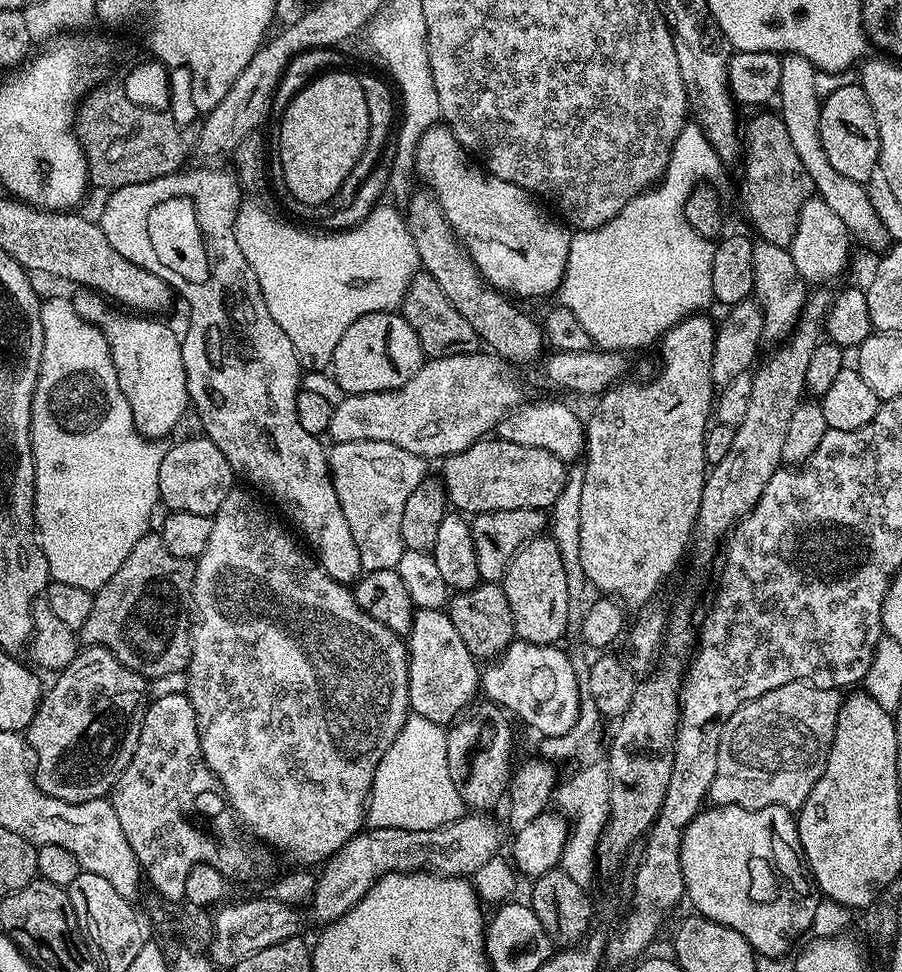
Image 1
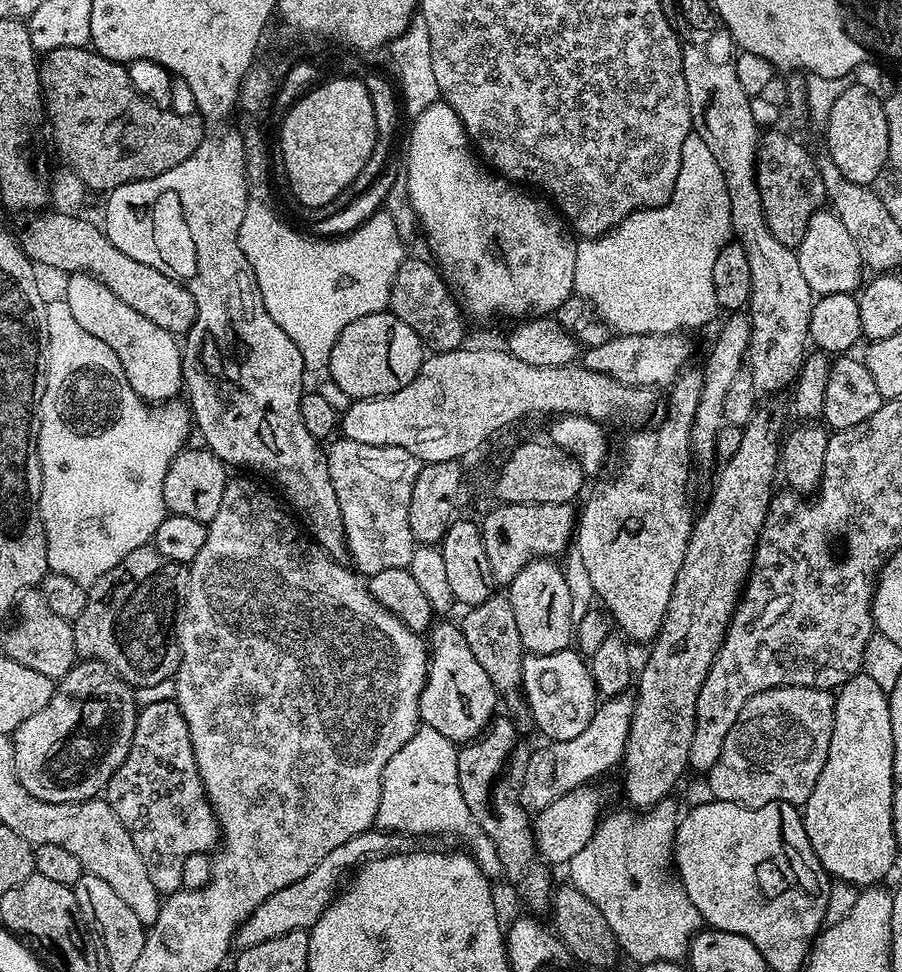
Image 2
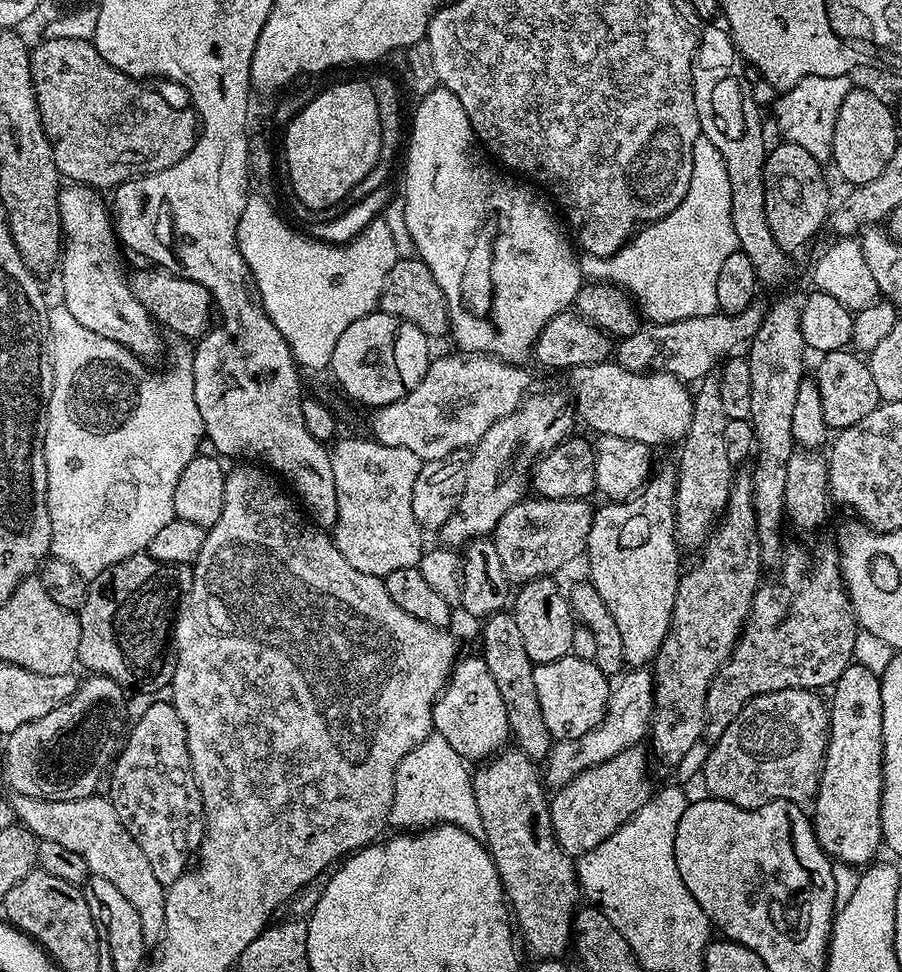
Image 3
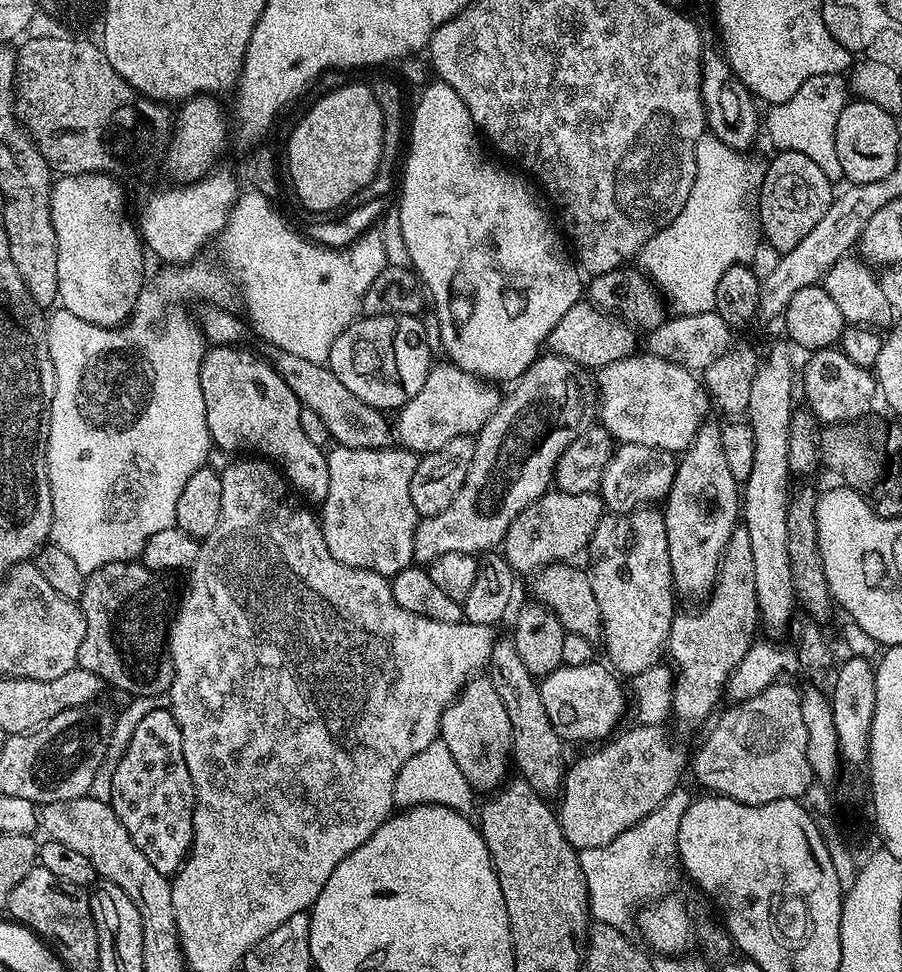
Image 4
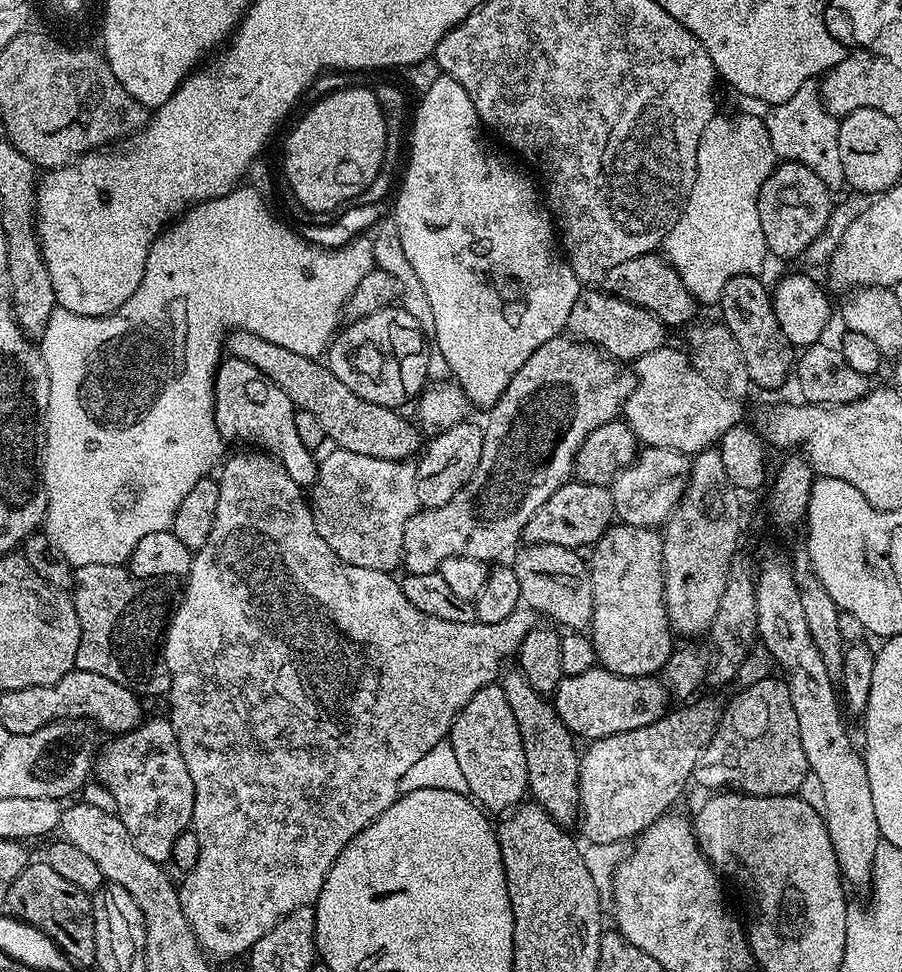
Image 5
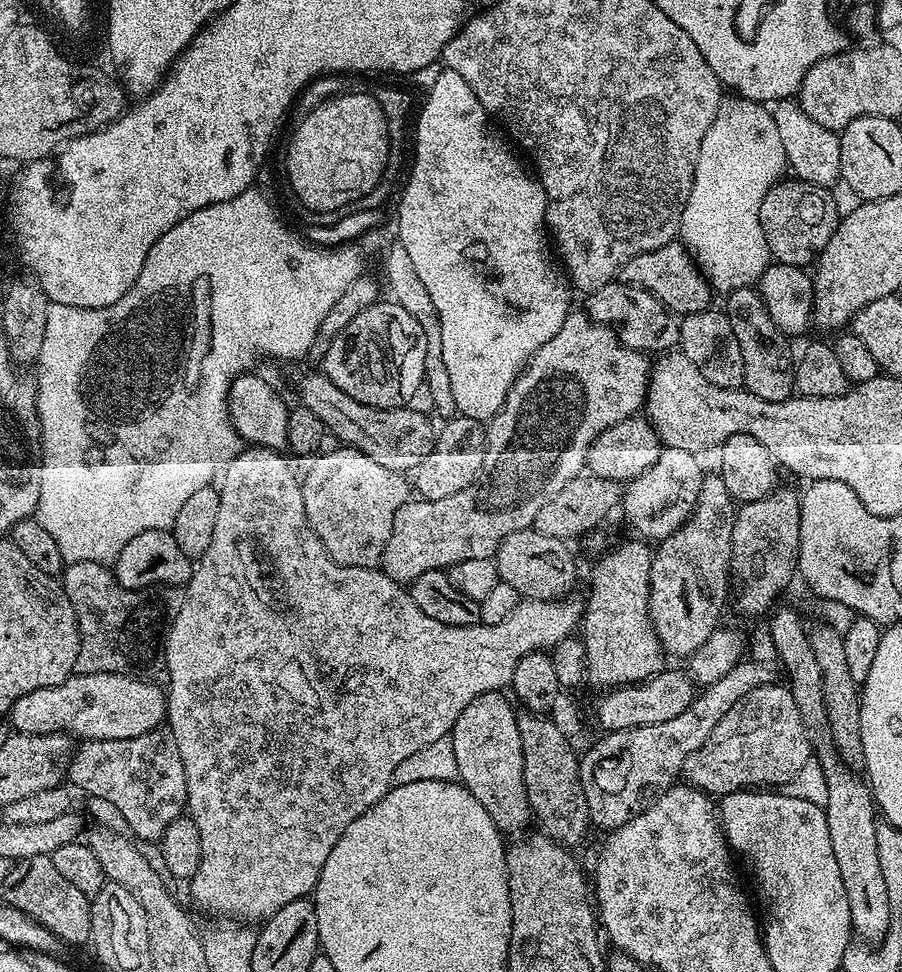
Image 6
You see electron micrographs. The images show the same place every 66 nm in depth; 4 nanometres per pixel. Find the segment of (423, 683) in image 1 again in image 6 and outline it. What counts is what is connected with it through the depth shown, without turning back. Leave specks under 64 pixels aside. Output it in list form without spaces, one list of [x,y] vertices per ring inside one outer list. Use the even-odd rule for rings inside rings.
[[[503,691],[484,692],[478,698],[474,698],[474,702],[470,702],[470,706],[466,706],[466,710],[462,710],[462,714],[458,714],[458,722],[454,722],[450,739],[454,746],[454,758],[458,758],[459,783],[468,788],[470,794],[474,794],[474,798],[478,798],[478,802],[482,802],[482,807],[486,809],[486,814],[490,814],[494,818],[494,822],[500,827],[501,833],[509,834],[508,832],[512,832],[511,834],[520,834],[529,827],[529,825],[527,826],[528,823],[533,823],[534,817],[532,814],[532,804],[528,800],[528,791],[526,790],[526,778],[524,777],[524,739],[516,725],[517,709],[515,707],[512,708],[513,701],[511,699],[508,701],[504,695]]]

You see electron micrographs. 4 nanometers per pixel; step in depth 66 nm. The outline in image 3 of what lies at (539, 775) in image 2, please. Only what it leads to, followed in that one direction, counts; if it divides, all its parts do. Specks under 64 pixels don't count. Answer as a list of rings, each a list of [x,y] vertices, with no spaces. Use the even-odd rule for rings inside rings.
[[[633,667],[611,685],[608,708],[602,720],[592,730],[580,738],[570,741],[557,740],[553,743],[542,760],[542,780],[549,789],[565,788],[573,778],[582,774],[582,770],[590,770],[614,758],[614,754],[622,754],[622,750],[637,747],[641,743],[640,739],[649,735],[654,680],[649,673],[647,676],[644,672],[647,671],[643,667]]]

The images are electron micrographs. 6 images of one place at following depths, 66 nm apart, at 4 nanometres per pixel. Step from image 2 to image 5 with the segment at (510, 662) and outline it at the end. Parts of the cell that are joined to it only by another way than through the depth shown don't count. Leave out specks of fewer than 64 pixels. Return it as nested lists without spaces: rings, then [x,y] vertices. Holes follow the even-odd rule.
[[[518,670],[507,672],[499,677],[498,683],[506,694],[506,702],[510,702],[510,710],[514,710],[518,734],[522,734],[522,746],[526,750],[528,792],[531,799],[544,808],[550,818],[554,818],[556,824],[571,829],[580,819],[578,774],[581,753],[578,748],[576,752],[572,745],[574,736],[560,720],[553,708],[553,701],[545,693],[534,690],[534,686],[530,686],[530,682],[526,682]]]

